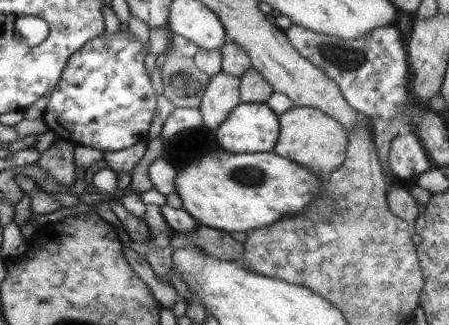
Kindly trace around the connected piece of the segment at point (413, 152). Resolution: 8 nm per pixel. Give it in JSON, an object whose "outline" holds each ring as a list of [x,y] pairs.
{"outline":[[[414,134],[394,137],[388,146],[387,163],[397,183],[407,185],[418,175],[431,171],[432,162]]]}

